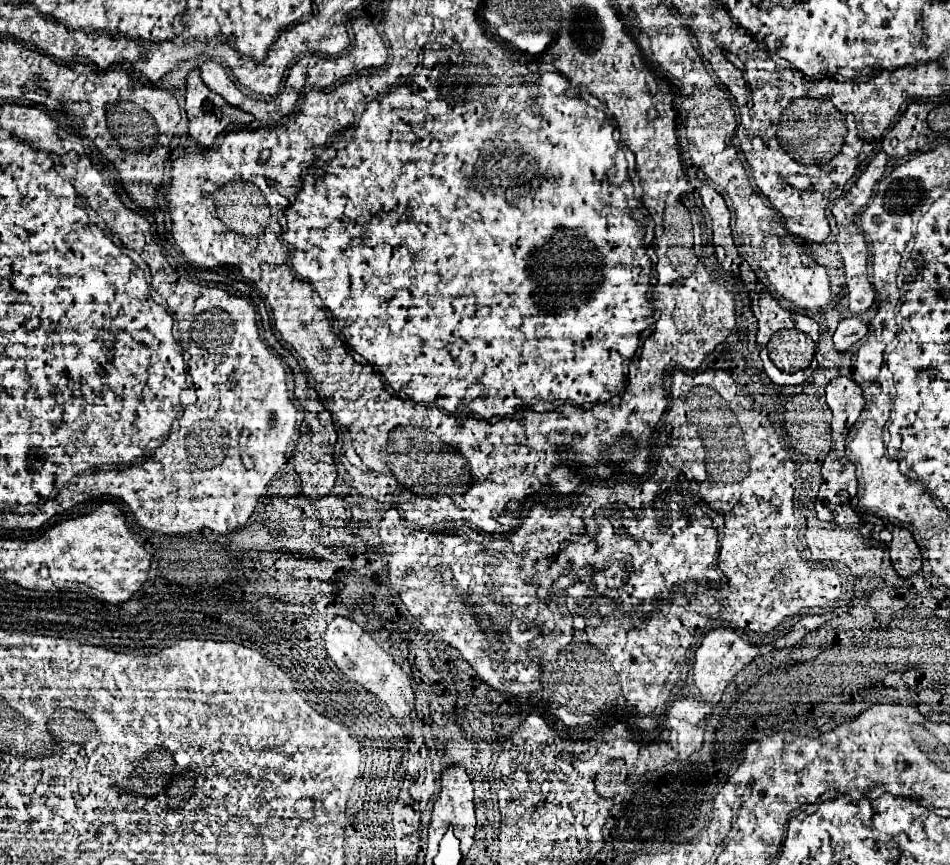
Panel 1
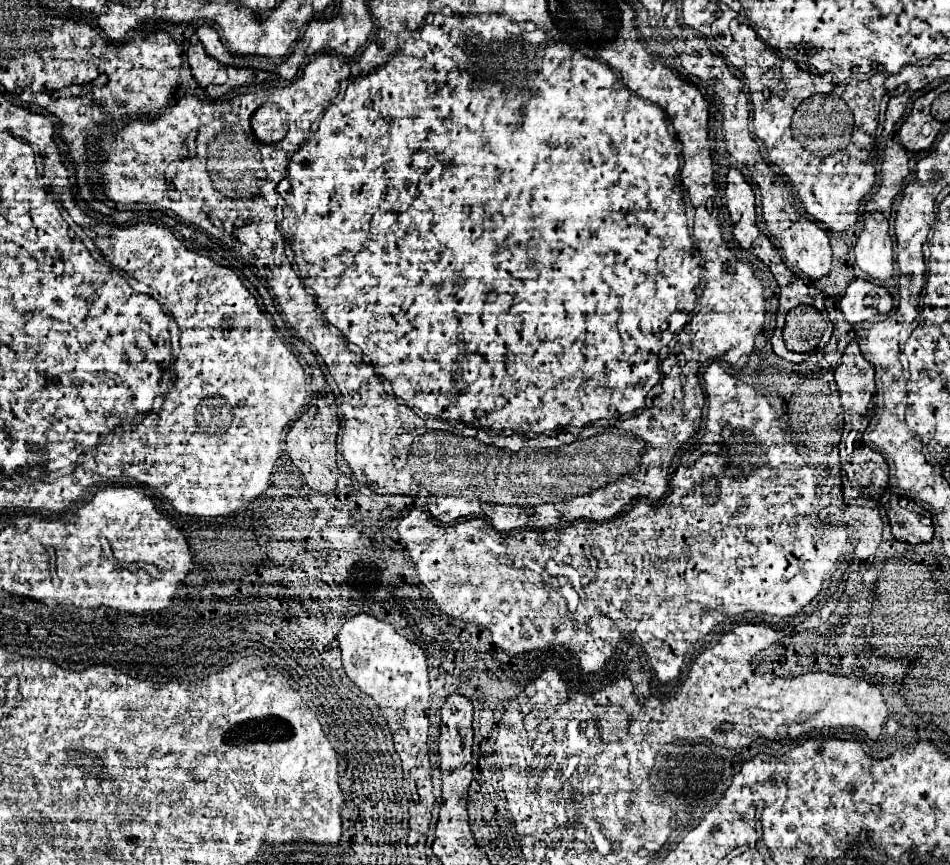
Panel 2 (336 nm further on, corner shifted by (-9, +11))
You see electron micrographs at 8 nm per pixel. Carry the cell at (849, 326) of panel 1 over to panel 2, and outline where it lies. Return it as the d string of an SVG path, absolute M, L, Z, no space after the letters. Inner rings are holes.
M854 279L840 299L840 309L848 323L862 323L888 313L892 309L892 295L882 285L866 279Z

